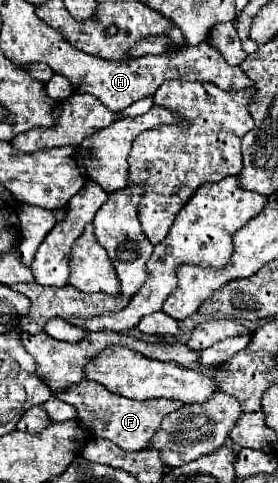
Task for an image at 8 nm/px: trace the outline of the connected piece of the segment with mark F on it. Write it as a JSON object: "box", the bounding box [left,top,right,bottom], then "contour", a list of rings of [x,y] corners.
{"box":[54,380,182,452],"contour":[[[82,380],[80,384],[74,384],[62,392],[56,392],[54,396],[58,400],[74,406],[76,418],[80,422],[84,422],[84,426],[88,430],[92,430],[98,438],[110,440],[126,452],[136,452],[136,450],[146,448],[150,438],[158,430],[158,424],[162,422],[162,418],[178,408],[182,408],[180,400],[170,400],[170,398],[154,398],[154,400],[146,400],[146,402],[136,402],[136,400],[112,394],[106,388],[102,388],[90,380]]]}

